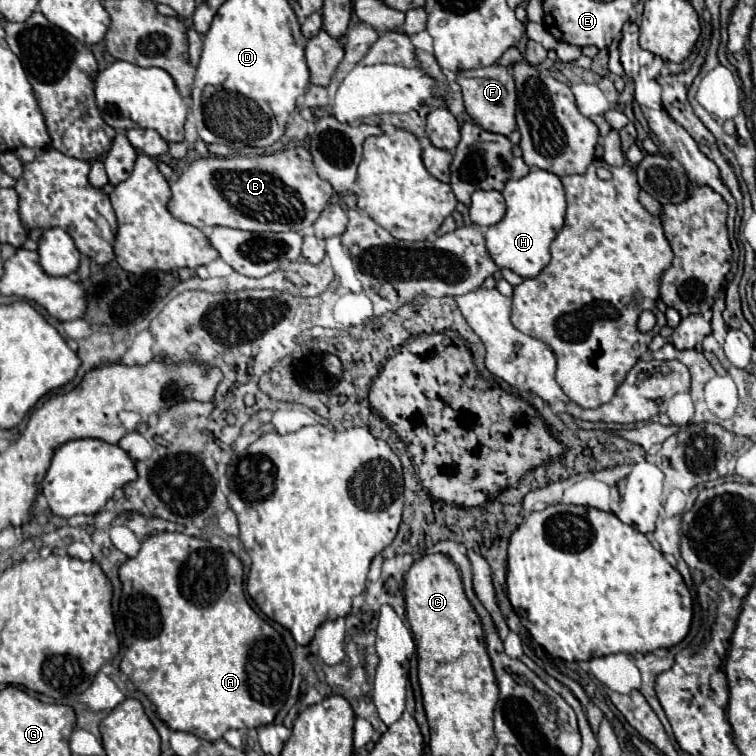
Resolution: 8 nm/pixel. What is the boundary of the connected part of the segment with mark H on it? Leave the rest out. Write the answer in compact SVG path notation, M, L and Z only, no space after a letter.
M531 170L521 180L509 180L505 190L507 212L501 222L485 232L491 260L499 268L509 268L521 278L535 278L551 260L549 244L561 232L565 220L565 190L561 180L547 170Z

